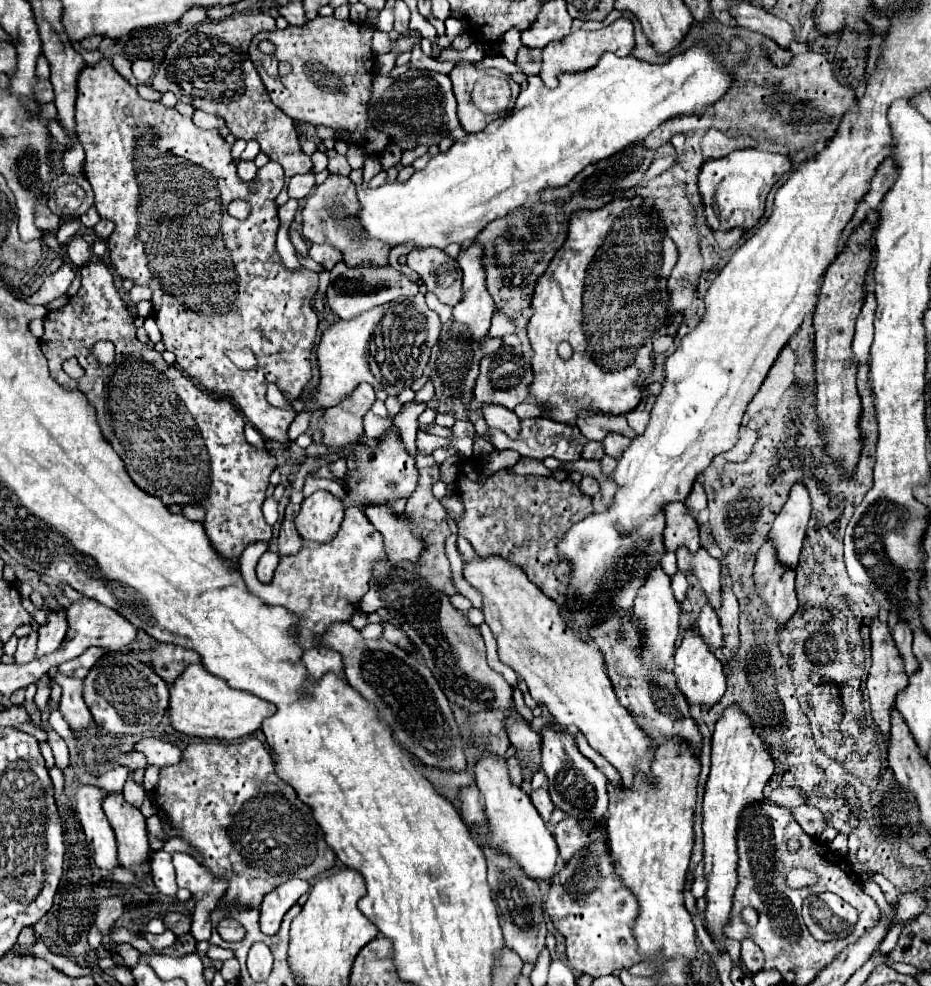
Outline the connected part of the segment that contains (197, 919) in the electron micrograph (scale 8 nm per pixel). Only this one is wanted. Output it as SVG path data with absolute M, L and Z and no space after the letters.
M171 853L171 861L177 873L177 885L187 887L193 899L197 901L195 911L193 911L191 935L197 941L207 941L211 937L209 913L215 909L219 897L227 889L227 883L219 879L215 881L211 873L187 853Z

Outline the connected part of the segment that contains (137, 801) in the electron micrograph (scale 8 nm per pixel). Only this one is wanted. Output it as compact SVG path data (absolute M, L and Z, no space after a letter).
M130 770L128 779L124 785L122 793L124 799L128 803L139 809L145 797L147 796L147 792L143 787L141 787L141 785L133 781L133 773L134 771Z

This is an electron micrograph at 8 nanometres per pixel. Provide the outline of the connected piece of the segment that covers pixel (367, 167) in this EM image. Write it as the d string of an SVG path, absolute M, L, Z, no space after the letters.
M367 157L367 159L365 159L365 165L363 165L365 183L367 183L371 177L375 177L379 171L381 171L381 163L379 163L379 159L377 159L377 157Z

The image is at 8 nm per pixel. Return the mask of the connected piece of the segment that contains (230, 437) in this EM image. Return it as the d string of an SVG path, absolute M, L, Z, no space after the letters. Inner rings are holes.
M91 261L89 265L81 267L79 293L71 297L63 309L49 311L49 315L45 317L41 349L49 361L51 377L61 387L85 393L87 401L95 407L103 437L121 457L131 481L135 481L139 489L143 489L145 493L153 493L165 505L199 505L205 509L203 527L221 559L237 563L247 545L271 541L271 525L267 525L261 513L261 505L265 501L265 489L269 487L269 475L275 471L275 457L269 451L253 449L245 441L245 421L229 401L215 399L209 393L201 391L187 375L165 363L161 353L137 341L133 317L125 301L117 293L113 275L103 261ZM101 339L113 339L115 343L115 361L111 365L99 365L89 355L91 345ZM73 355L85 369L85 375L81 379L71 379L61 367L63 361L71 359Z

